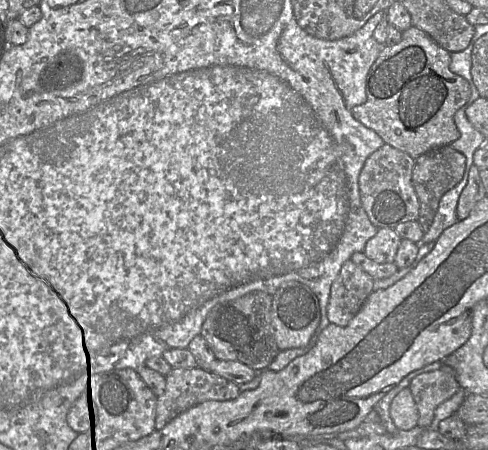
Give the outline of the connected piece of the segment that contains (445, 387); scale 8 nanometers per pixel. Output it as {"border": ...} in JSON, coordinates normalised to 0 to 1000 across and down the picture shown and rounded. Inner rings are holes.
{"border":[[[904,820],[852,836],[838,860],[857,909],[855,947],[867,951],[877,951],[883,944],[893,907],[926,884],[943,864],[934,833]]]}

